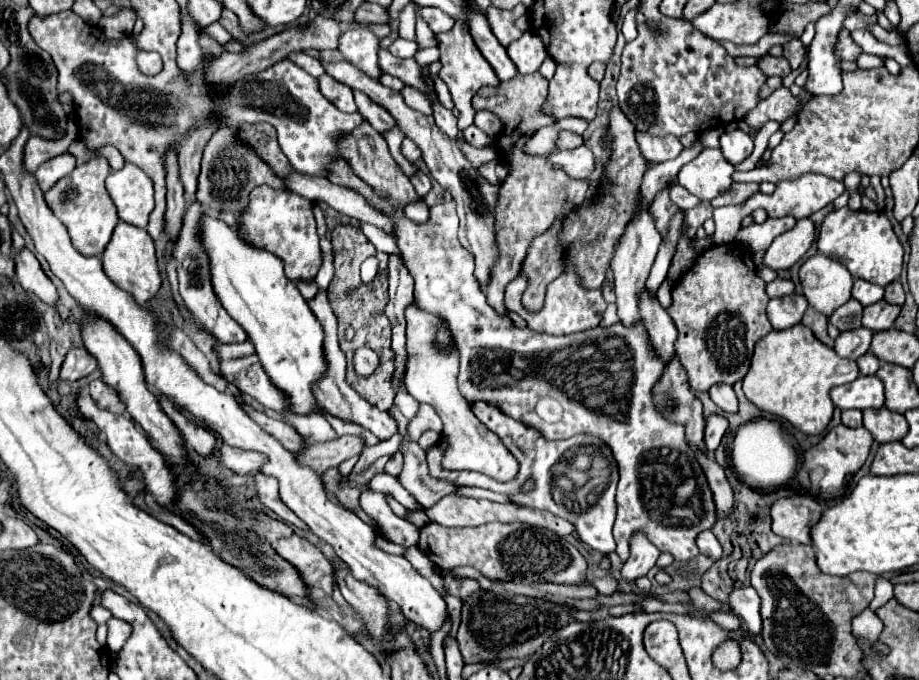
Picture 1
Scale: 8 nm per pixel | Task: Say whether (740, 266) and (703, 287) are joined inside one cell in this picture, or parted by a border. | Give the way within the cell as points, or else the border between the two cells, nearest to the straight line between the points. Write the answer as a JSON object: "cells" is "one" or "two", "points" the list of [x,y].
{"cells":"one","points":[[719,269]]}

